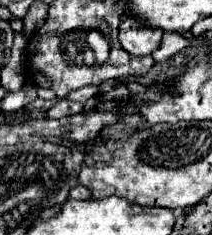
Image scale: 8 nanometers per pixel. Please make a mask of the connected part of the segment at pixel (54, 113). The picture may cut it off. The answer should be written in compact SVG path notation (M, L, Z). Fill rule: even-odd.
M61 99L57 101L49 111L47 111L47 119L61 119L61 117L71 117L71 115L77 115L83 111L83 105L81 103L71 103L67 99Z

